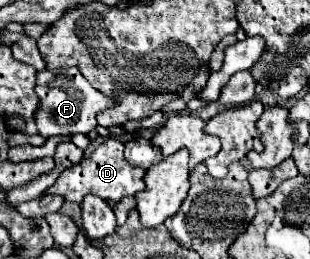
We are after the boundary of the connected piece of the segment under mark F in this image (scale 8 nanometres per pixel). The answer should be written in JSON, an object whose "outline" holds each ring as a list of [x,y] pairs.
{"outline":[[[76,67],[38,71],[34,91],[40,97],[40,107],[34,113],[34,121],[38,127],[38,135],[42,135],[44,139],[56,135],[90,133],[96,127],[96,113],[110,107],[110,99],[98,93]]]}

